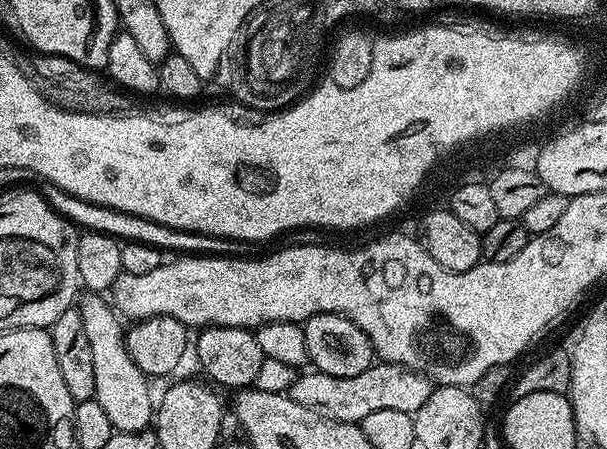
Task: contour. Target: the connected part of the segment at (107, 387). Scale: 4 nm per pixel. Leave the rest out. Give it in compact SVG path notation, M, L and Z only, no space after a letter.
M98 293L83 294L77 300L76 310L84 321L84 334L87 335L88 345L92 349L92 366L96 372L95 401L102 406L104 413L108 413L108 421L112 421L115 432L136 433L147 430L156 410L155 400L150 400L151 380L128 353L123 320L116 314L113 306Z

